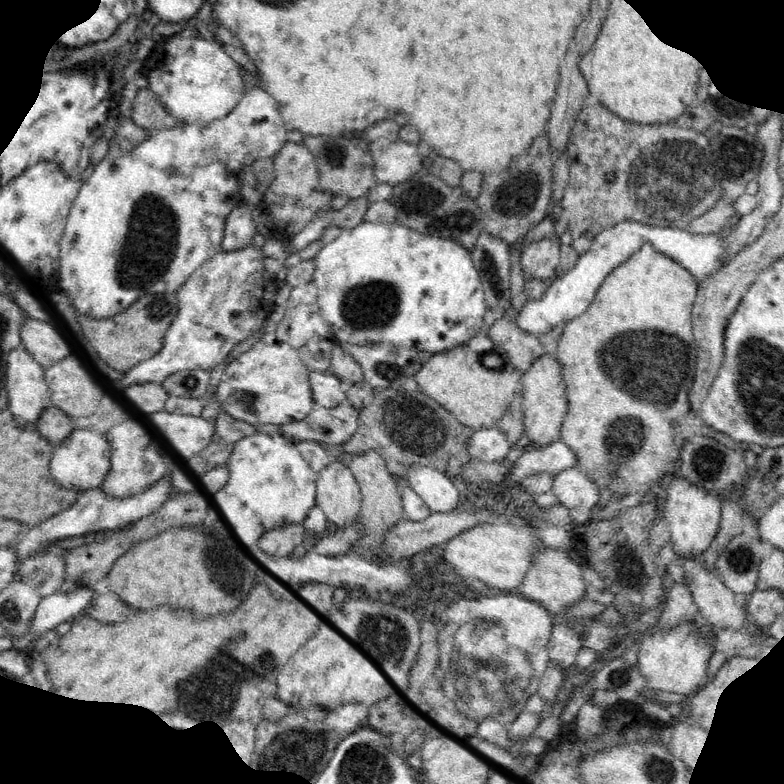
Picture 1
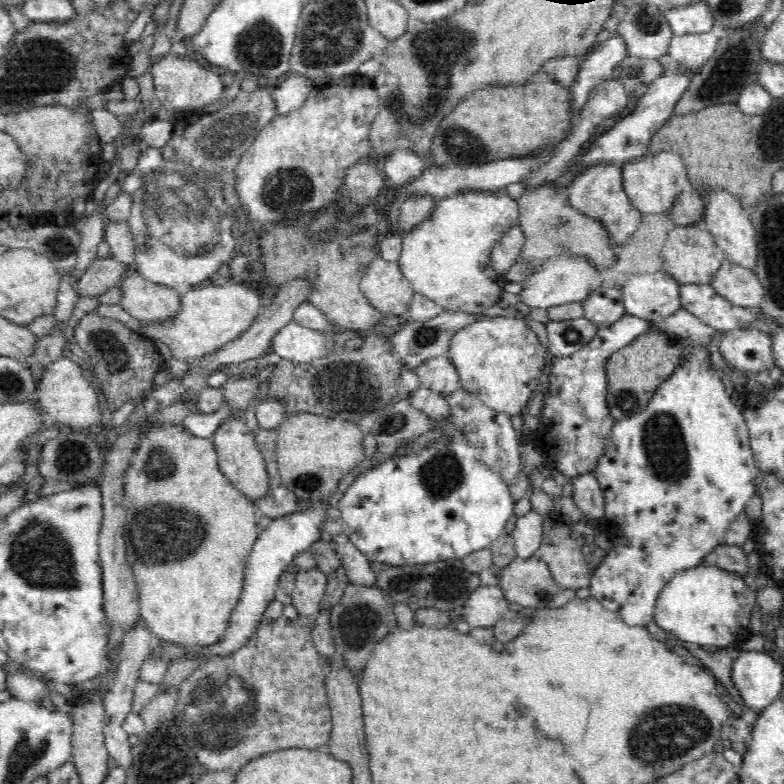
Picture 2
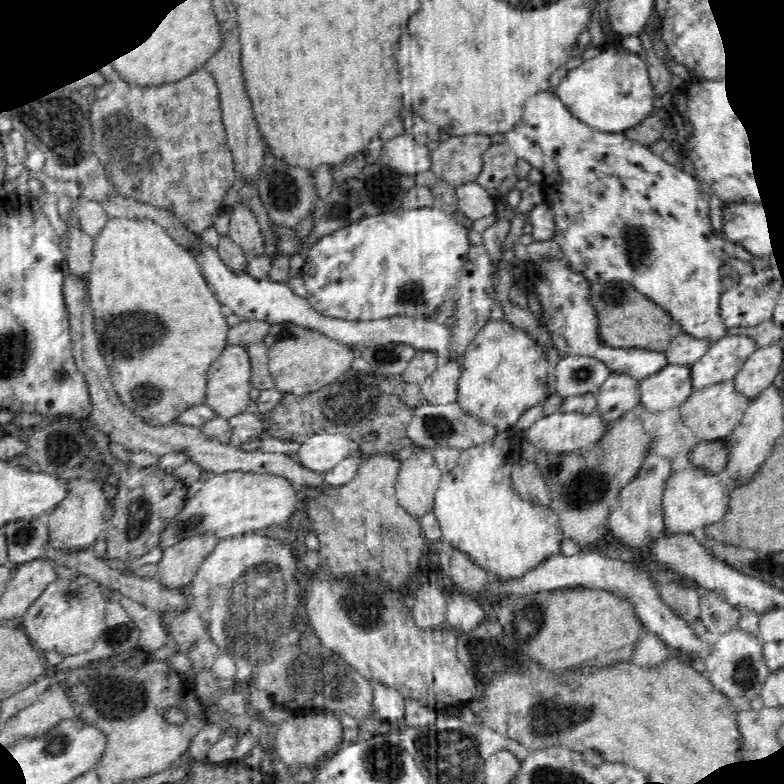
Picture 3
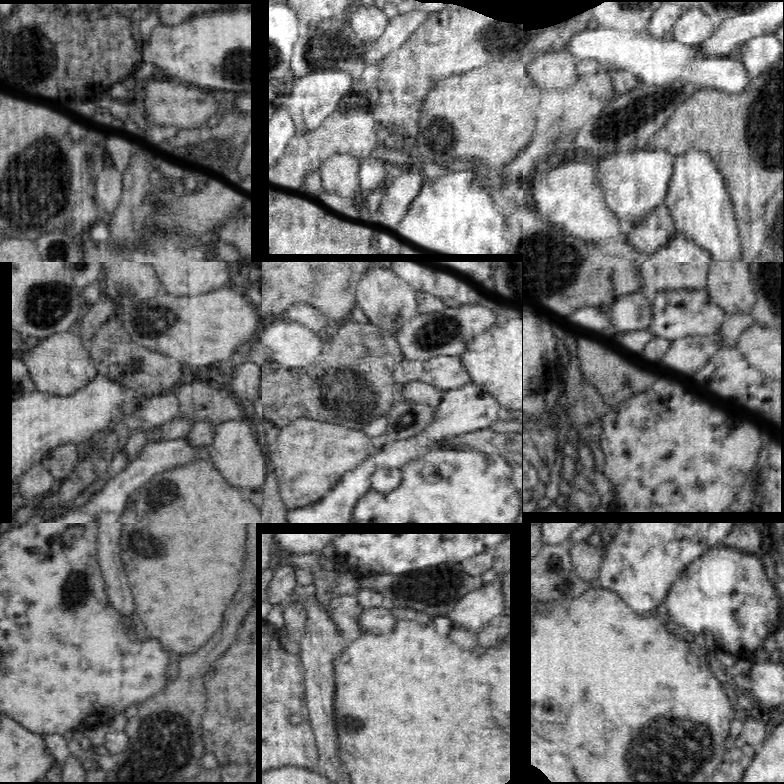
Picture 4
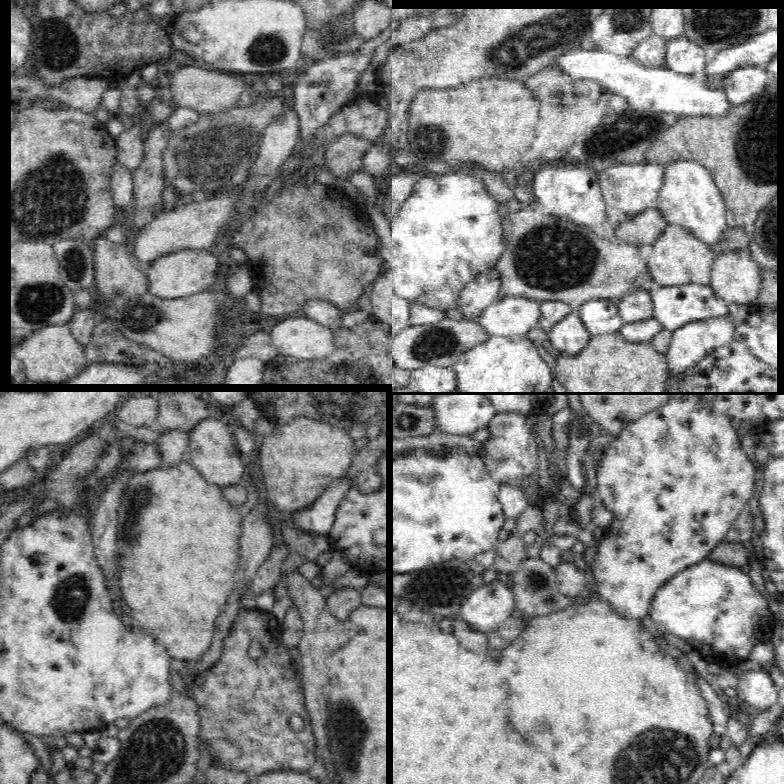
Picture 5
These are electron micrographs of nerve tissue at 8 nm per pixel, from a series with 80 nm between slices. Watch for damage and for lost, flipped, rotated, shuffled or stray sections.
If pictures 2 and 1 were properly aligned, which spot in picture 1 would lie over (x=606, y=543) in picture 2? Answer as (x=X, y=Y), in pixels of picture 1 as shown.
(x=250, y=179)

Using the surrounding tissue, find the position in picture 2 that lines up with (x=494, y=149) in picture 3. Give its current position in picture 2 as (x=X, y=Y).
(x=569, y=583)

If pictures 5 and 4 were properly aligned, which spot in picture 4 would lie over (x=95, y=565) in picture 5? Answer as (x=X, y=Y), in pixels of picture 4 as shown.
(x=97, y=568)

